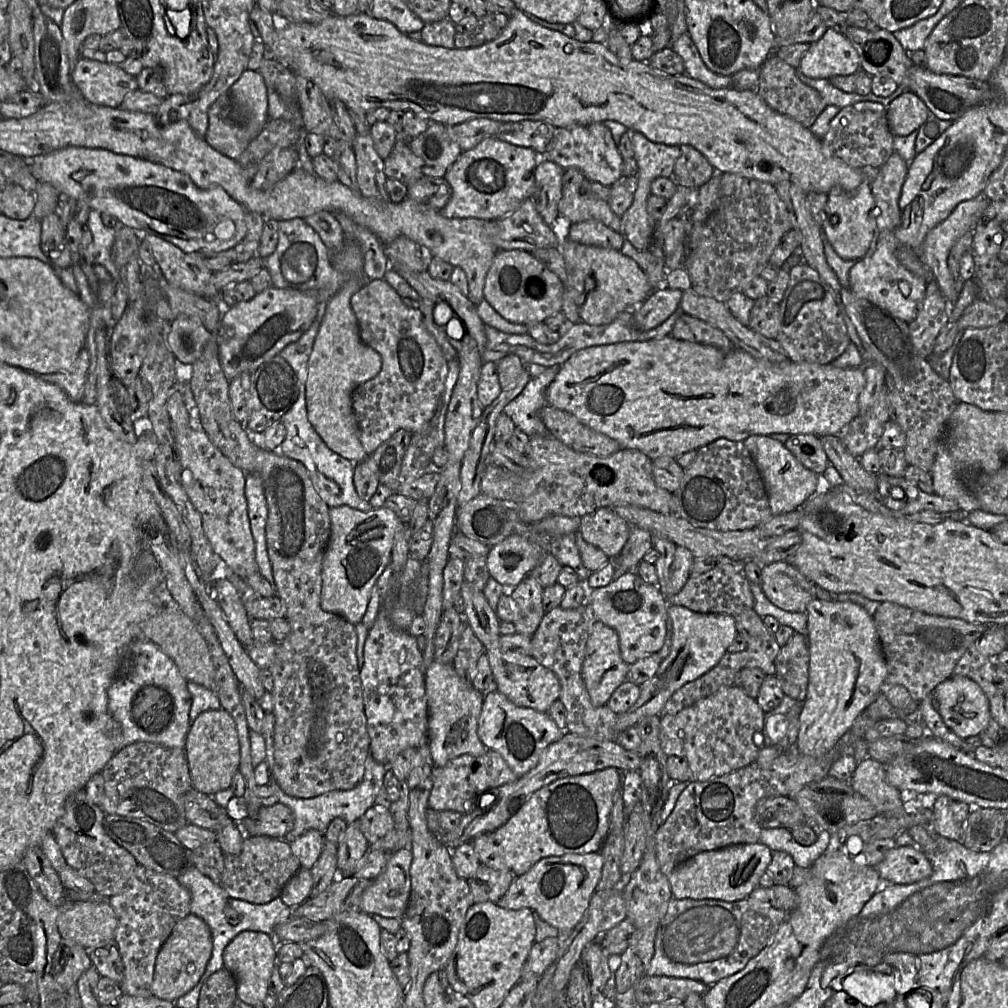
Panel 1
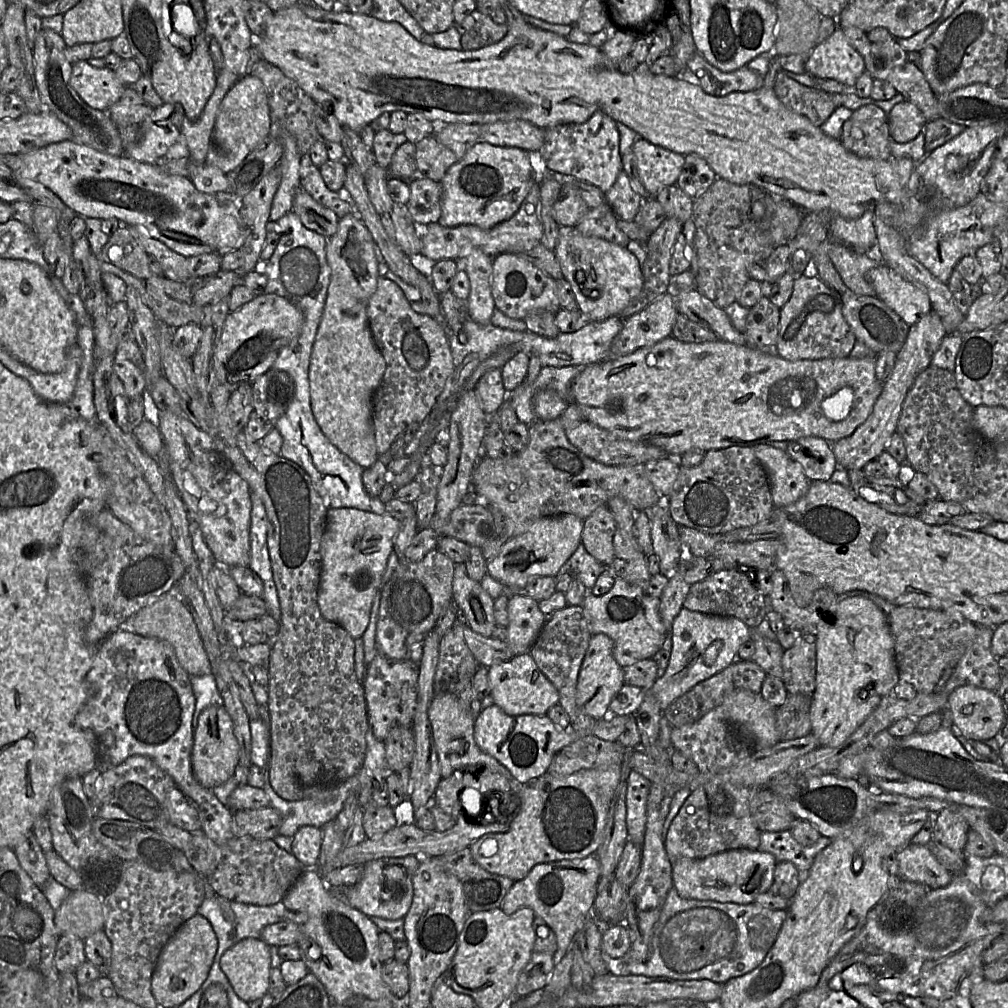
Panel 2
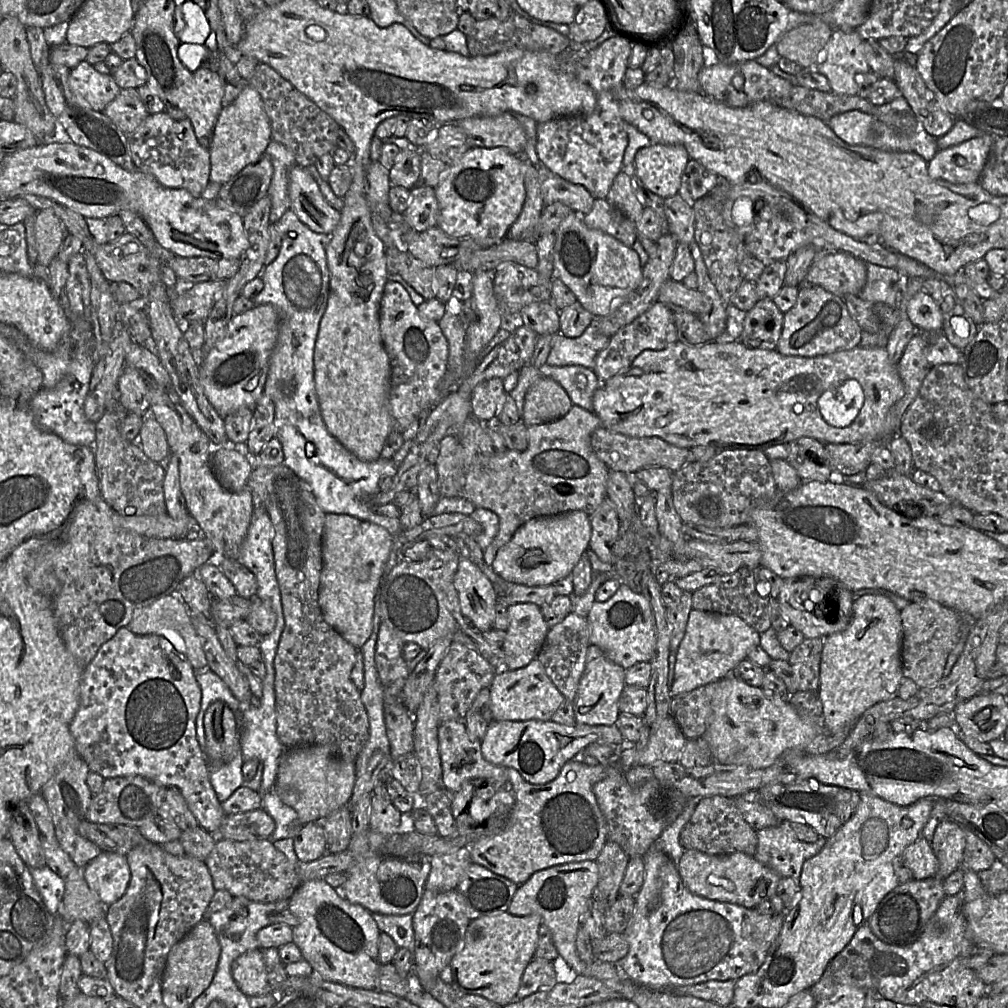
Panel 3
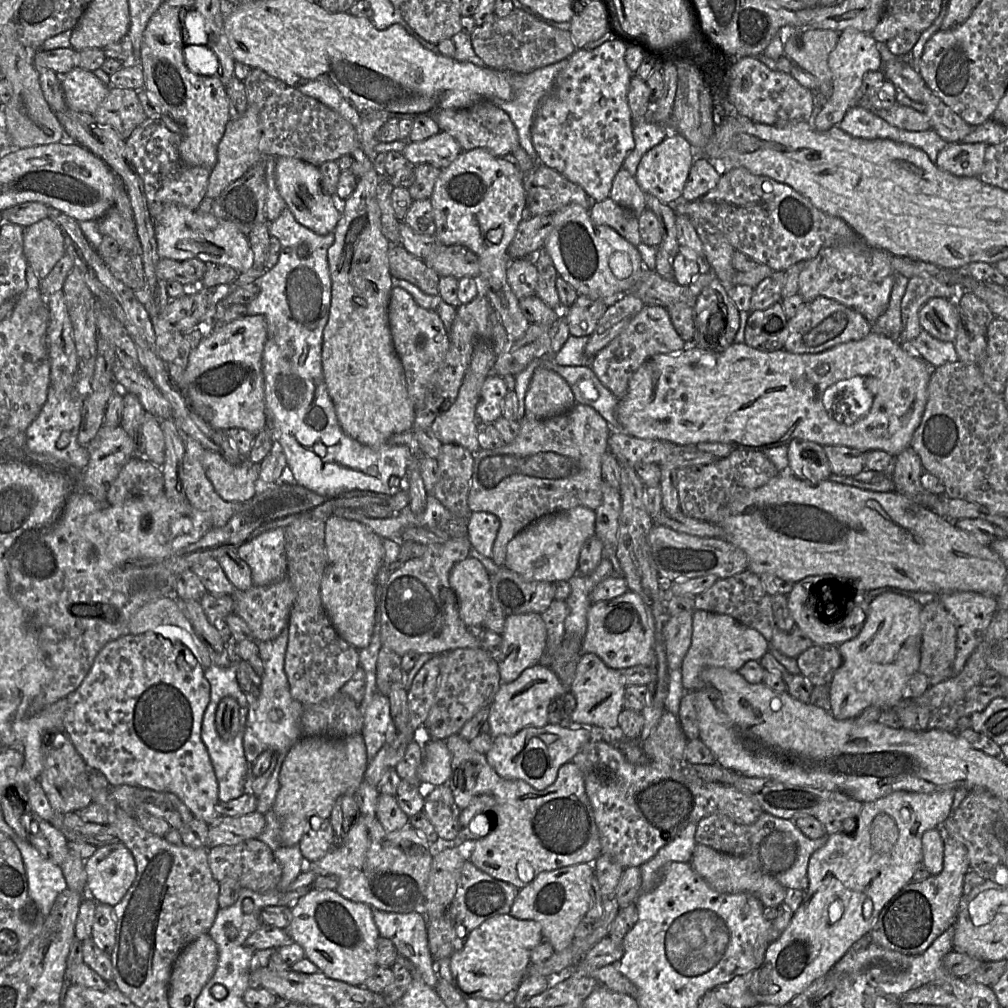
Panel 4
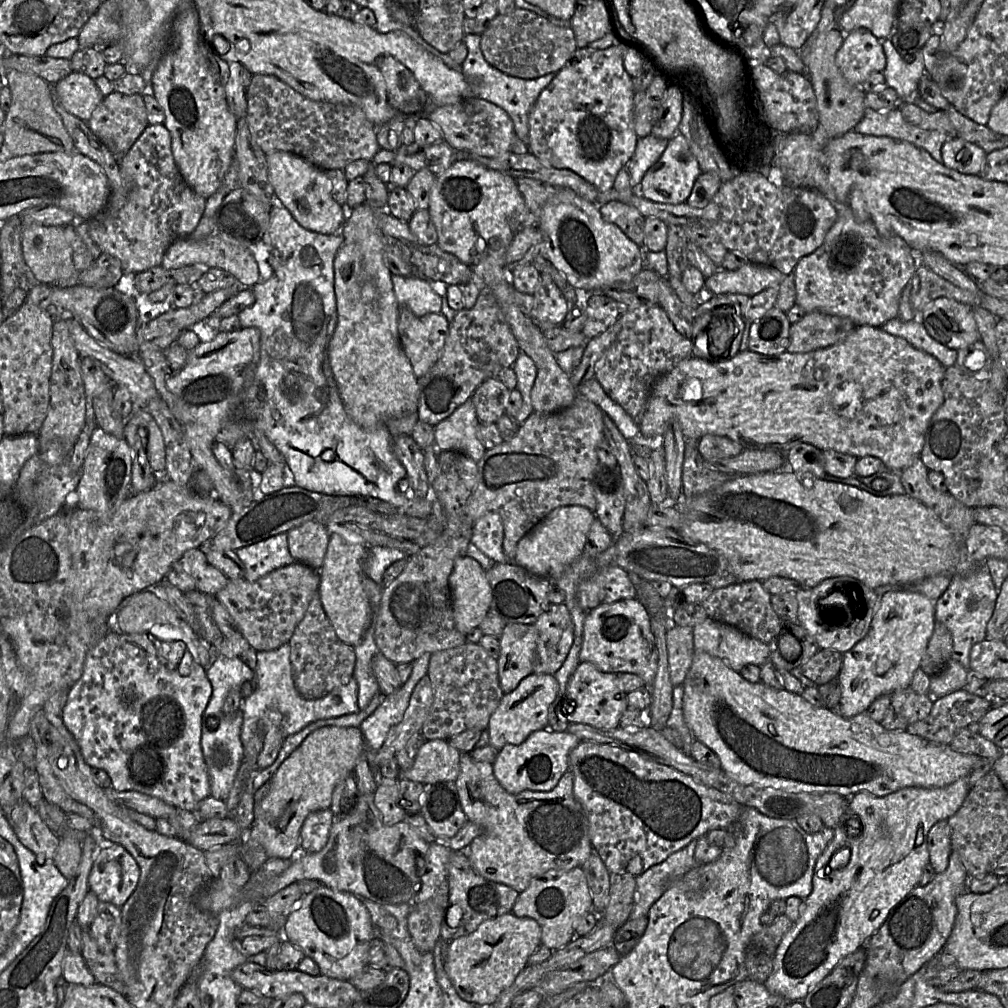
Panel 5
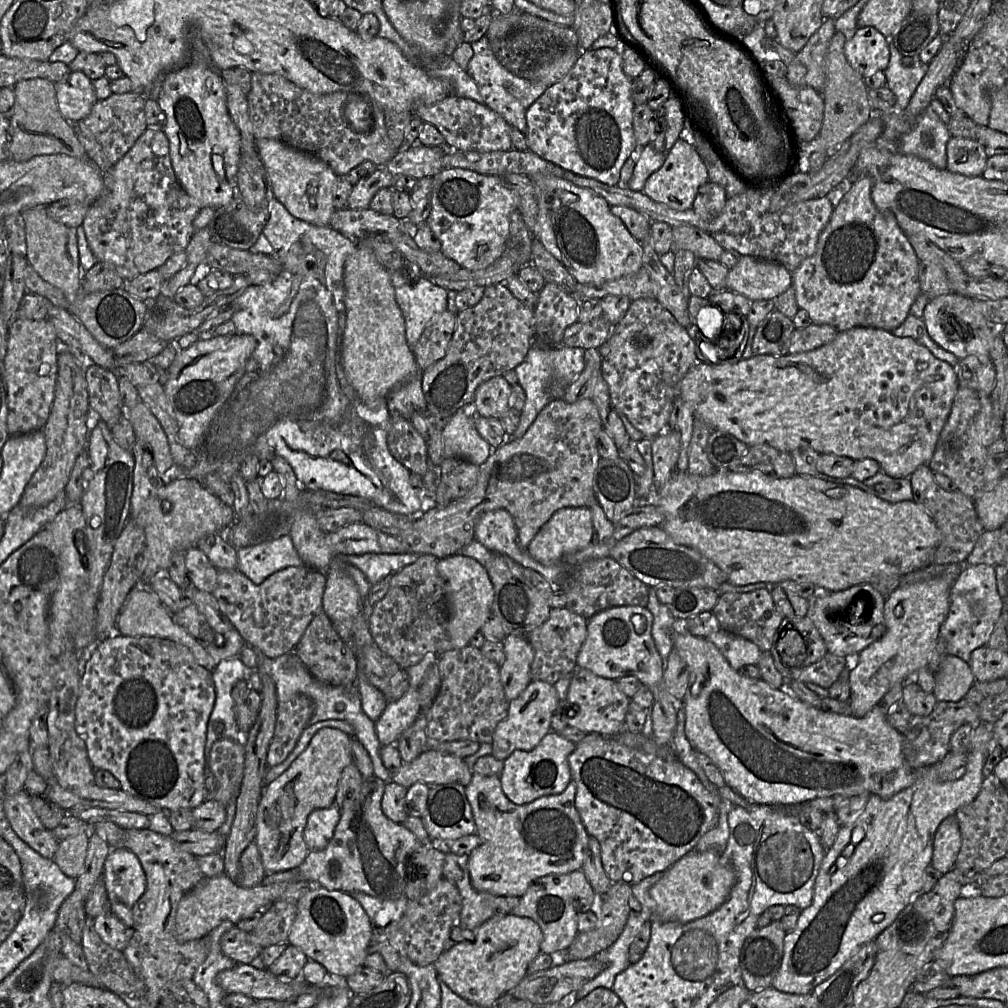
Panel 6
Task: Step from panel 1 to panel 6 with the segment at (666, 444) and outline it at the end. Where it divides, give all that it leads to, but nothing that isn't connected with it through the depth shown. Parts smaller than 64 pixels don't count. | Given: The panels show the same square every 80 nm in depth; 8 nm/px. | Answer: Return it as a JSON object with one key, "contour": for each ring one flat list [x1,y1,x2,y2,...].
{"contour":[[854,327,839,332,836,338,826,345,798,354,788,353,784,356,753,355,751,358,741,359,737,363,718,365,696,362,681,380,678,397,690,404,694,412,694,418,702,419,713,429,730,433,748,447,769,445,788,453,797,448,810,447,819,454,845,456,854,461,871,458,880,464,881,471,888,476,909,478,920,465,928,464,931,460,939,435,950,414,958,388,959,379,956,368,936,358,928,348,919,344,913,338,898,337,890,331,878,328]]}

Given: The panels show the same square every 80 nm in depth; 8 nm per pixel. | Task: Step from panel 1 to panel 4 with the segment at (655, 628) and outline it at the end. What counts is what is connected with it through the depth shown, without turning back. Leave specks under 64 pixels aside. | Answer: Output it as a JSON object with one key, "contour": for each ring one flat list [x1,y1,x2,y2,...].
{"contour":[[629,590,610,601,592,604,588,612,587,631,581,648,581,656,592,653,608,667,625,670,634,666,650,667,654,648,654,619,638,594]]}

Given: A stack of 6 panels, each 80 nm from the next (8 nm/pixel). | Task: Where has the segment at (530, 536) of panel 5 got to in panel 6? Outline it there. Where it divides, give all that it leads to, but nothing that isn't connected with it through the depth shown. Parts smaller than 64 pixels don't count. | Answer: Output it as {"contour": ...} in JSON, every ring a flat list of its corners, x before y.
{"contour":[[562,508,539,529,527,546,527,551,536,561,552,564,589,546,592,535,590,508]]}

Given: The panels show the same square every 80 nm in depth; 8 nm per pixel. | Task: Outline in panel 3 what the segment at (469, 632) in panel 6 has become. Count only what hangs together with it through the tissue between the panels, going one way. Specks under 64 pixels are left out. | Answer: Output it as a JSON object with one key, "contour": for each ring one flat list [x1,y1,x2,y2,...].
{"contour":[[461,558,454,575,461,613,470,626,480,632,493,628,496,595,493,584,481,569,468,559]]}

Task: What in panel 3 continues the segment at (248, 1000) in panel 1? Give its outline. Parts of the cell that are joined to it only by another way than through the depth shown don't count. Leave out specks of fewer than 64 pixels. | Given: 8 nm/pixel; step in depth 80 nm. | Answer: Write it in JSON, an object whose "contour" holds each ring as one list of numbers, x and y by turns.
{"contour":[[260,948,236,958,231,965,231,973,237,986,247,997,260,996,269,991,267,967]]}

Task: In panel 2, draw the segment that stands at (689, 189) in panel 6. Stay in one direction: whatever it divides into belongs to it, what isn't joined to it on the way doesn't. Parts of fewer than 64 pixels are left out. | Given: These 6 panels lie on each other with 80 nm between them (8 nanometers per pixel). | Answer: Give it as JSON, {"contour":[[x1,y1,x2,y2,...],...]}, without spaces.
{"contour":[[642,137,633,144,633,152,641,182,650,197,655,197,665,187,677,184,685,155,654,145]]}

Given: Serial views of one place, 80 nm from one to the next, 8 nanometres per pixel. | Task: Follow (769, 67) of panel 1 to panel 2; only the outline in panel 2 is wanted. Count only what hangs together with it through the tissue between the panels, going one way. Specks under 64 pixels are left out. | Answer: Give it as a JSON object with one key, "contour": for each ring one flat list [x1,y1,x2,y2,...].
{"contour":[[779,71,773,85,773,91,781,103,789,110,807,117,815,126,820,127,833,113,840,107,834,101,834,95,839,93,829,93,820,88,813,88,789,78]]}

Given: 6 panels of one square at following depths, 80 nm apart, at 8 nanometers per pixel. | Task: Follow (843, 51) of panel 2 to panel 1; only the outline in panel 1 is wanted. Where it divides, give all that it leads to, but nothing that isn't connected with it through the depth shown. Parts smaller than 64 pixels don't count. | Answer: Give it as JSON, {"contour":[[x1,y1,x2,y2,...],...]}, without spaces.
{"contour":[[828,28,801,59,798,71,809,78,831,79,861,69,857,51,841,33]]}

